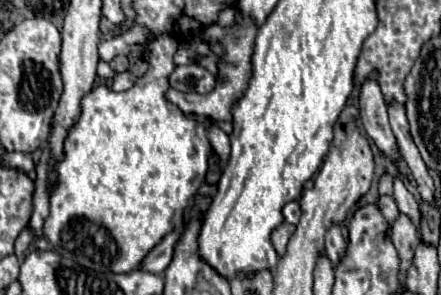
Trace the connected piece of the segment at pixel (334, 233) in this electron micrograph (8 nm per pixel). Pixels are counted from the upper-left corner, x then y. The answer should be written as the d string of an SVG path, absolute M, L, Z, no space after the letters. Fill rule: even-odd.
M332 224L326 234L324 234L324 246L326 246L326 254L332 260L332 264L336 264L340 260L340 256L346 250L346 240L344 240L344 232L340 224Z

